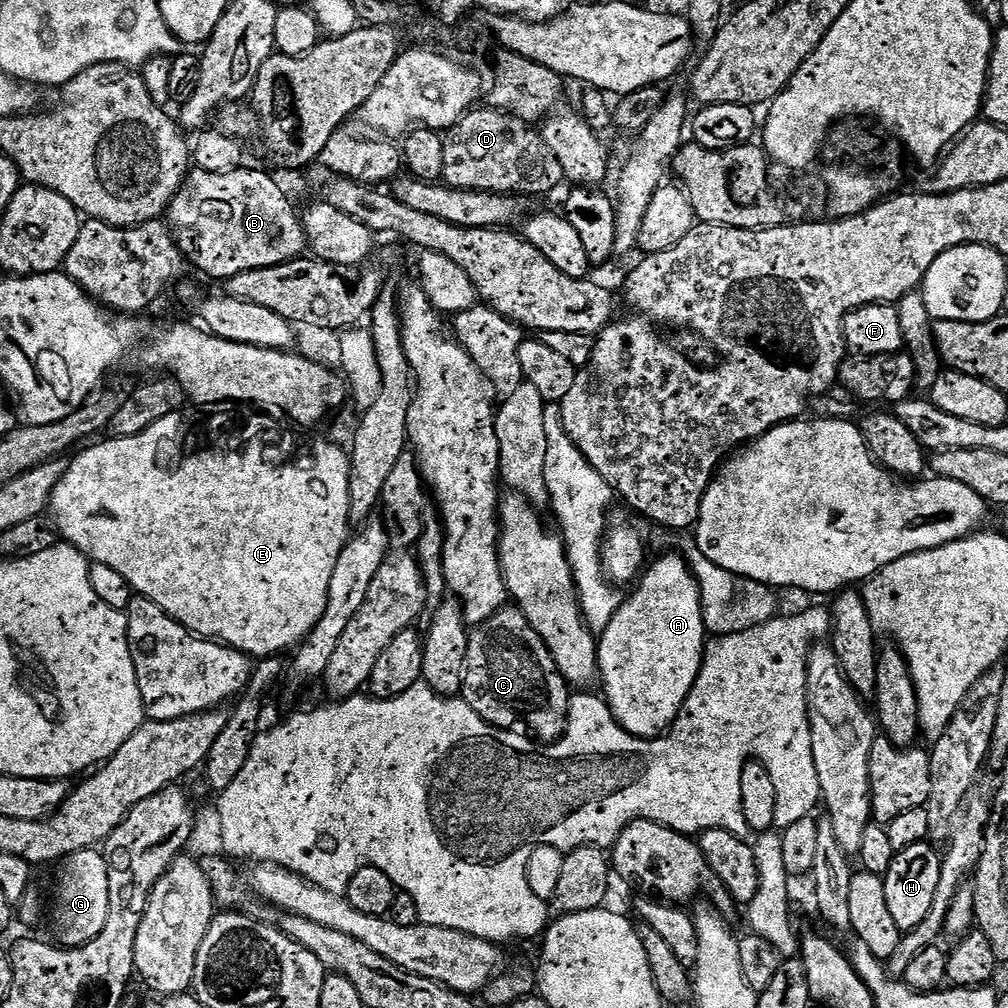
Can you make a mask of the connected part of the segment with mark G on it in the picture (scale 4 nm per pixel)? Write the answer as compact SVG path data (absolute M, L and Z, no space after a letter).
M87 848L65 856L59 868L56 905L52 908L52 924L56 927L57 936L55 939L65 948L80 948L98 938L98 934L102 934L102 926L106 926L106 910L110 906L110 882L106 874L104 853L96 848Z

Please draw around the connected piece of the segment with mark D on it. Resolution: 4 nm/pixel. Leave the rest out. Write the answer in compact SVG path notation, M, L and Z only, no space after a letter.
M491 106L473 107L444 136L443 183L450 188L507 192L525 197L552 192L565 183L564 171L550 146L529 121Z

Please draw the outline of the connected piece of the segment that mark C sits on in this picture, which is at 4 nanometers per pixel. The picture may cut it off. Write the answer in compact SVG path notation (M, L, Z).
M515 606L501 608L486 622L471 629L462 698L488 724L507 732L522 732L541 745L556 743L568 728L570 685L558 670L534 626L530 626L524 613Z

